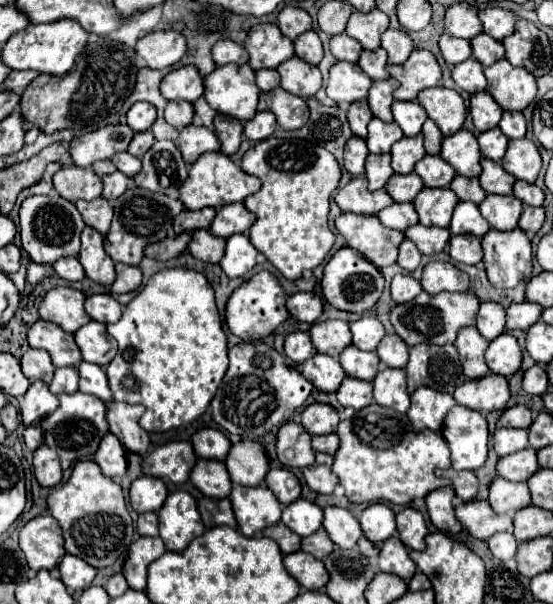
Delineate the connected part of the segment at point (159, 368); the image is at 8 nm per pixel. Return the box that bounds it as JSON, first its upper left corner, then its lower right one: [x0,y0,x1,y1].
[107,267,229,431]

